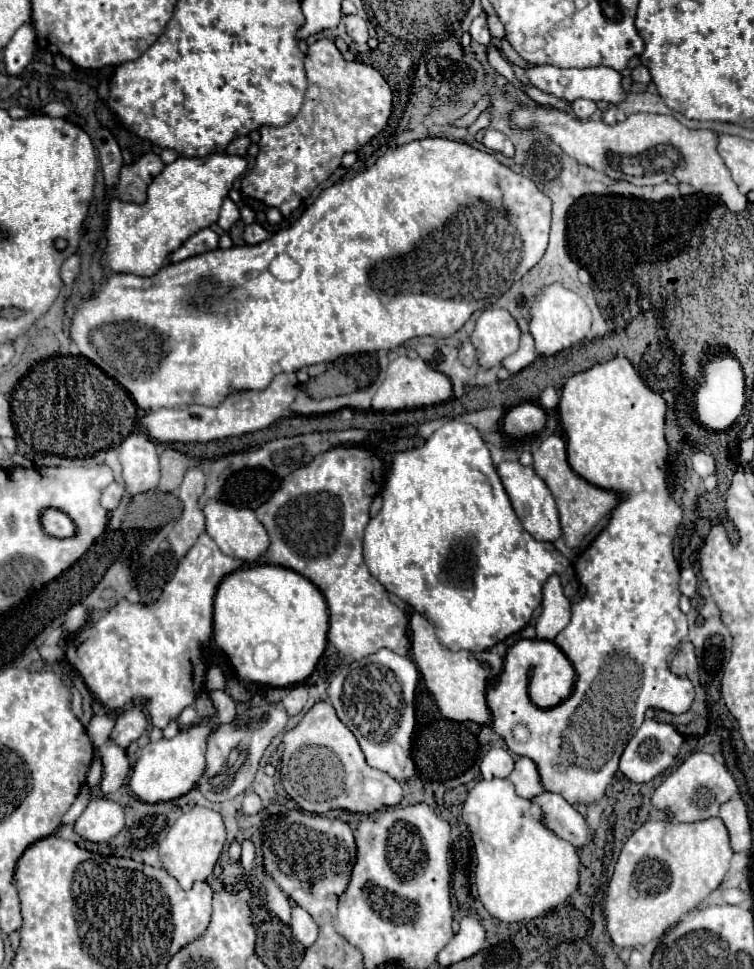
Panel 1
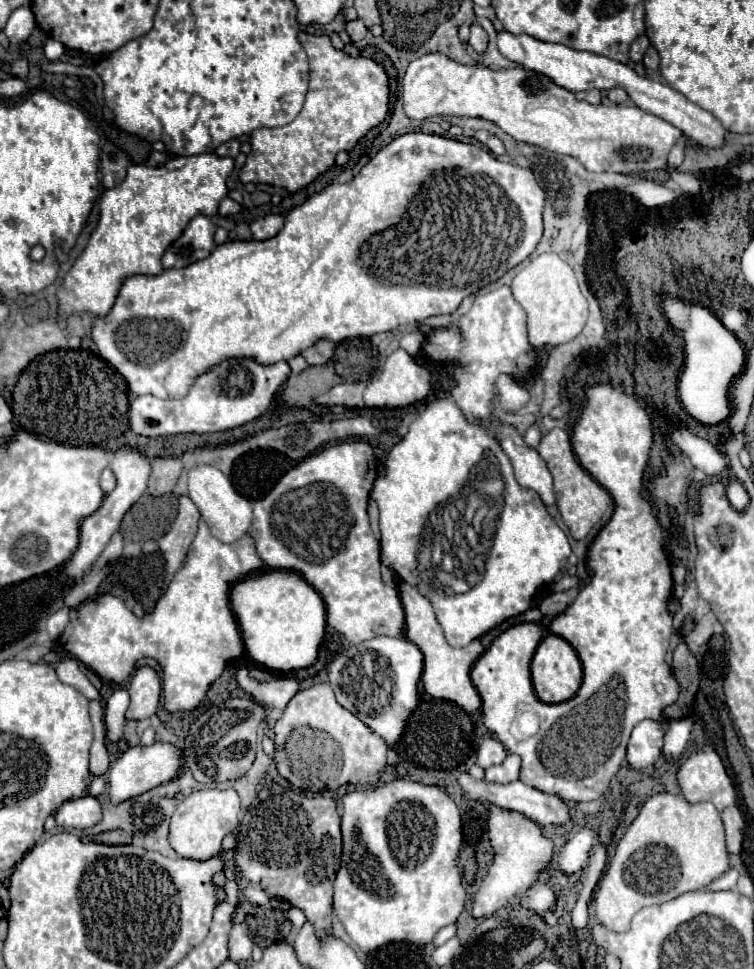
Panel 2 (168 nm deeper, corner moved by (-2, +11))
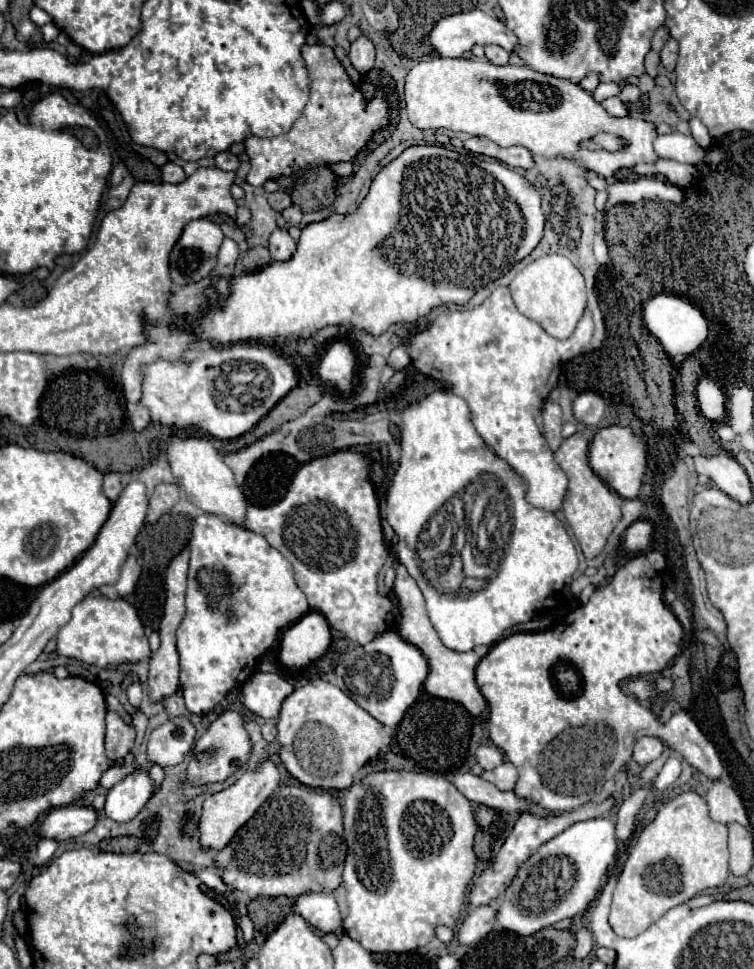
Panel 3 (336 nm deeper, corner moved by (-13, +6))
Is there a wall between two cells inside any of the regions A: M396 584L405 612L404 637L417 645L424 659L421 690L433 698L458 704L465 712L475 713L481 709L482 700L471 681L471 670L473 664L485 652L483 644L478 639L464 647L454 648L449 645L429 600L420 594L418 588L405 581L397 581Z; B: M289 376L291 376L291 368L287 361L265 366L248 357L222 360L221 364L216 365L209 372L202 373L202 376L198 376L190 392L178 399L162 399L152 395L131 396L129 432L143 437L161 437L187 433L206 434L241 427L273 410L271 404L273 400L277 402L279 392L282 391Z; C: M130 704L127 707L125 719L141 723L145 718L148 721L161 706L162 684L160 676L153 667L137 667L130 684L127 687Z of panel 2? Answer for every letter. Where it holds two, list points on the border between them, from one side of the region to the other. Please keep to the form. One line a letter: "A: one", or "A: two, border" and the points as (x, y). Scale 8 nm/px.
A: one
B: one
C: one

